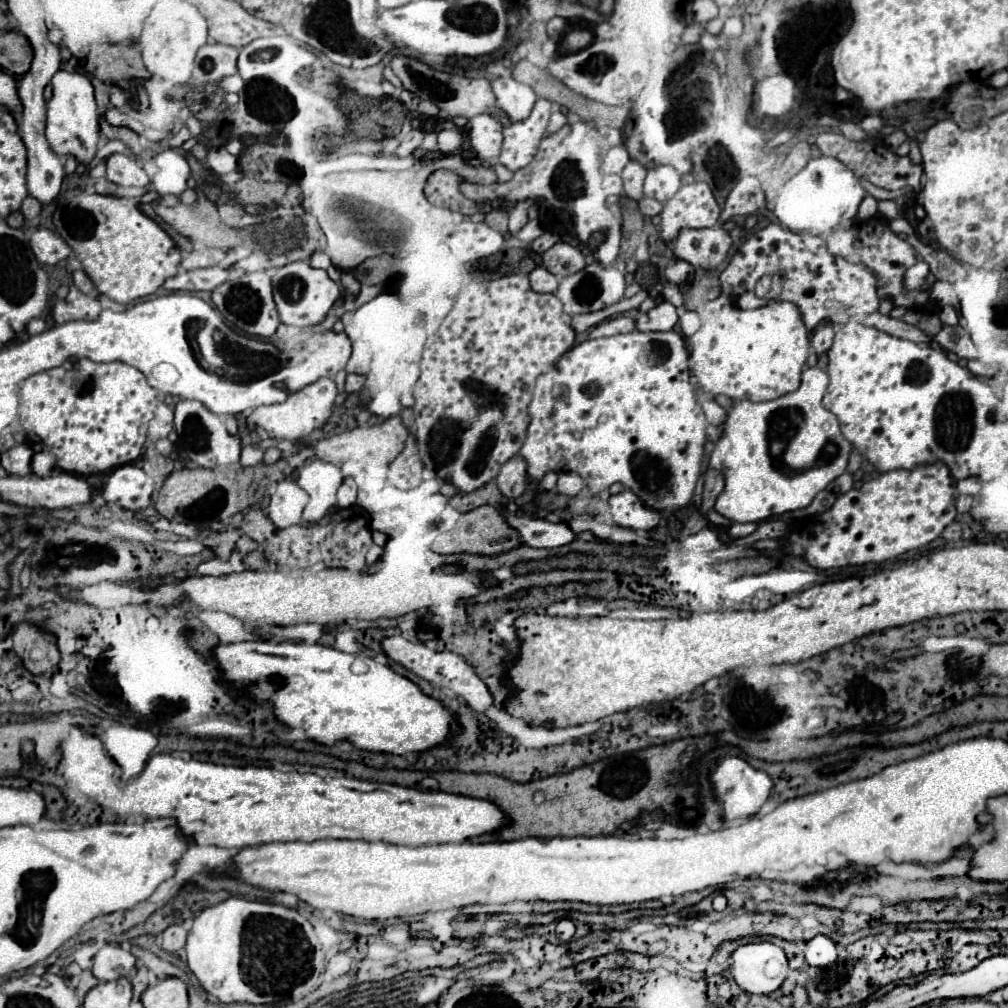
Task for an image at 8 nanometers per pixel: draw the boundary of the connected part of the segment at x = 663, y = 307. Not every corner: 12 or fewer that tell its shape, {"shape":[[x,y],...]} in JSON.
{"shape":[[668,301],[640,313],[638,331],[670,331],[678,323]]}

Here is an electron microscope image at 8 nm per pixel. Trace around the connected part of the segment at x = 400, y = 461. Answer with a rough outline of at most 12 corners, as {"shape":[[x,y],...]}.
{"shape":[[416,439],[392,461],[388,479],[400,489],[420,483]]}

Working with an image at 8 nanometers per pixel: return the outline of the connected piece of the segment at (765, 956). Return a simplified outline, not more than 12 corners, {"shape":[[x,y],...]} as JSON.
{"shape":[[774,943],[732,953],[732,977],[746,993],[772,993],[790,967]]}

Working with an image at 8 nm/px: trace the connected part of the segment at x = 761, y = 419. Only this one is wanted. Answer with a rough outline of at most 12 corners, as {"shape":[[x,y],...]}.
{"shape":[[828,373],[734,401],[714,505],[748,523],[804,509],[852,445],[822,405]]}

